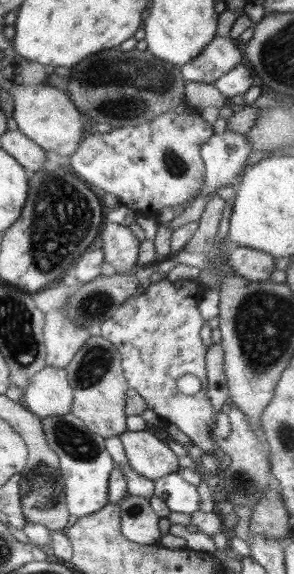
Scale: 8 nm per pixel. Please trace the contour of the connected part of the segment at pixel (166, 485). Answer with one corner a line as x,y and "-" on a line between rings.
176,472
155,481
154,495
160,497
174,513
186,513
191,516
201,510
197,487
186,482

